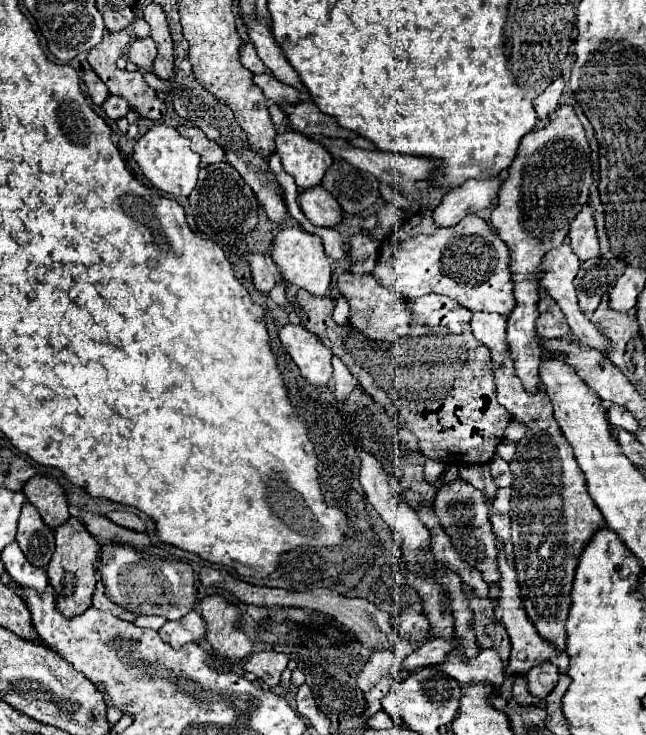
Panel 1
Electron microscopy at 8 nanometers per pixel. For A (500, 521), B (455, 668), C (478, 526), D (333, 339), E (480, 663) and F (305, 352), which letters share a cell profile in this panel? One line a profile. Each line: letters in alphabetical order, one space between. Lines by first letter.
A
B E
C
D
F

